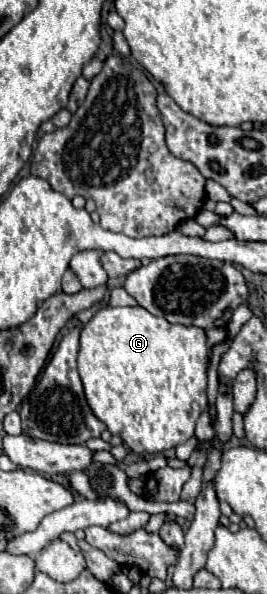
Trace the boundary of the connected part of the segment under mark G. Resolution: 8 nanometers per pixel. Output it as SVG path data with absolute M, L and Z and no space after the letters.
M105 306L81 328L79 376L83 380L89 408L107 426L107 430L111 434L119 434L123 444L135 454L151 454L175 448L193 436L195 422L207 408L207 356L207 338L201 328L171 324L141 306Z

